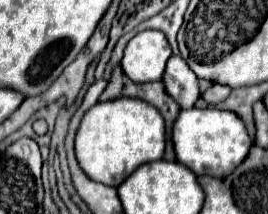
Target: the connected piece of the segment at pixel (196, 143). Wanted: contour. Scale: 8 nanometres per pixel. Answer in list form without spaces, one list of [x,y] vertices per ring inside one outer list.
[[[182,109],[172,127],[172,145],[176,161],[192,169],[196,175],[226,177],[230,175],[248,155],[252,139],[246,133],[242,119],[232,111],[222,109]]]

